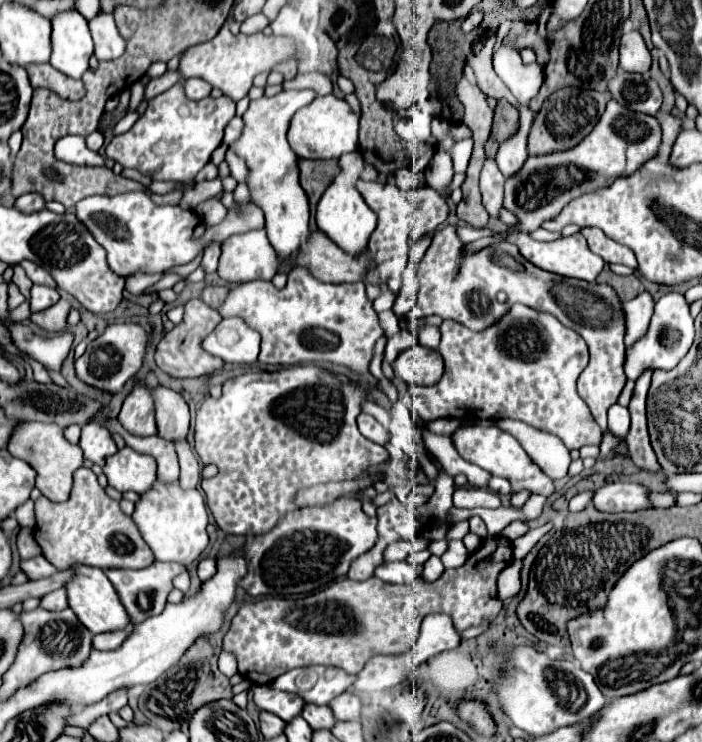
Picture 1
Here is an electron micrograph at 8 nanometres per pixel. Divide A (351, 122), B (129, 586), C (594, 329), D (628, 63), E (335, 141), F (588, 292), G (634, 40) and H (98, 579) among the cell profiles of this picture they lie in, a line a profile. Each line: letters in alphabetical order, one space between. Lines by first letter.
A E
B
C F
D G
H

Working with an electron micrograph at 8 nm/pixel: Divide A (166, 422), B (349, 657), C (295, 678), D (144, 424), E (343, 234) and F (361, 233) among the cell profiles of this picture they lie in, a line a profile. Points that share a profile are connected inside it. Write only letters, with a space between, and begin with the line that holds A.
A
B
C
D
E F

